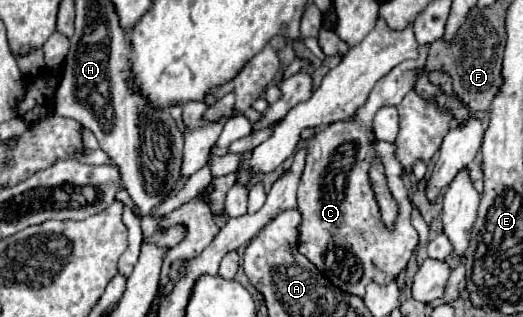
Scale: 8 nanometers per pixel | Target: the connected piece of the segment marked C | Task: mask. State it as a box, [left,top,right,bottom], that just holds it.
[299,45,429,297]

